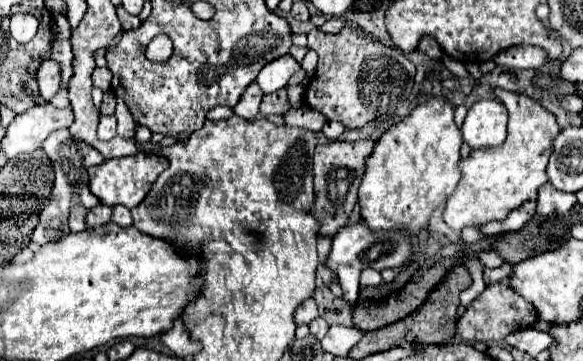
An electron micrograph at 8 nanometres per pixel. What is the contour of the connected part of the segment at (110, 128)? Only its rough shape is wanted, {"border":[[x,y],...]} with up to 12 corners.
{"border":[[100,116],[98,138],[116,136],[116,118]]}

